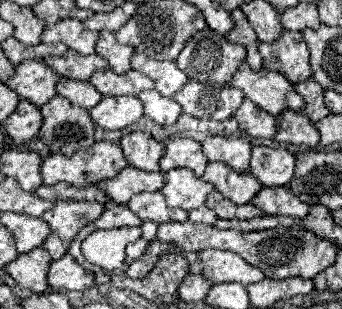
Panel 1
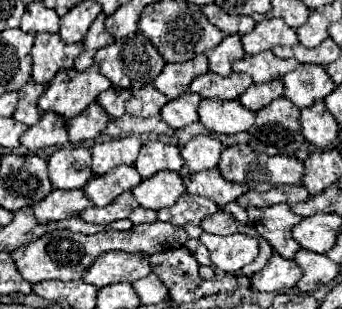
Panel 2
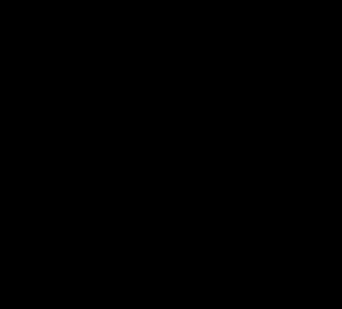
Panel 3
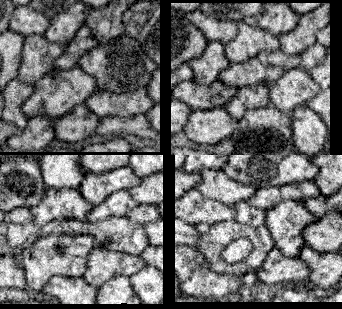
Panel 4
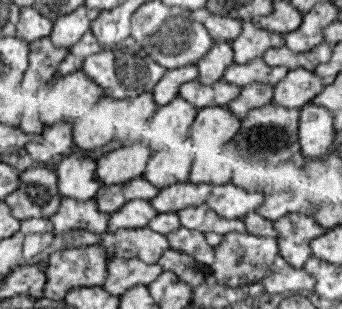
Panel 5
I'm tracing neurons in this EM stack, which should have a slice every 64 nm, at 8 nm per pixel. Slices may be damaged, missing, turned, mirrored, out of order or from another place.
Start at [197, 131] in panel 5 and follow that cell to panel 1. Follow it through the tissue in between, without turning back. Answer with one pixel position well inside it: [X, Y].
[115, 112]

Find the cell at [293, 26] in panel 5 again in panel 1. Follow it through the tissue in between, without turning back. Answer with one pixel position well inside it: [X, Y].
[51, 9]

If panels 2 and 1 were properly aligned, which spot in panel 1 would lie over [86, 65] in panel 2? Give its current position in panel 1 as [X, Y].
[255, 65]

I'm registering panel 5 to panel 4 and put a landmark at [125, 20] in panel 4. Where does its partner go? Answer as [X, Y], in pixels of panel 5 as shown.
[130, 22]

